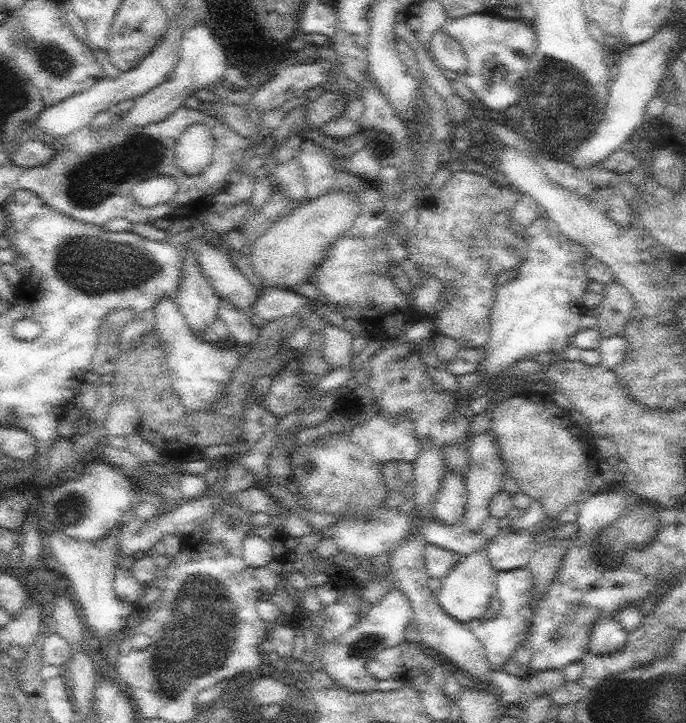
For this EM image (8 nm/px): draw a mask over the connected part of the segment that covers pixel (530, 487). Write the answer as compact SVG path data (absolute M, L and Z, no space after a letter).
M536 393L533 398L504 399L494 410L490 425L490 432L496 434L500 444L507 473L523 493L544 505L546 519L550 521L570 504L579 503L589 493L592 478L601 474L602 455L588 433L547 393Z

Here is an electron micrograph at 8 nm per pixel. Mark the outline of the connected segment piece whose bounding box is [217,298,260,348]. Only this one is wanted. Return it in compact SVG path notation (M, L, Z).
M219 299L219 311L221 320L225 322L227 334L237 343L248 345L252 348L258 340L260 329L250 322L251 314L238 308L228 299Z

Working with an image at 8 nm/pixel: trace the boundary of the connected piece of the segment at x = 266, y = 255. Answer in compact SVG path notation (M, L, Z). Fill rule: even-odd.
M334 187L326 194L310 200L304 206L295 207L284 218L276 221L263 235L253 242L250 260L263 286L290 289L294 284L309 280L314 271L323 263L327 250L346 234L360 214L360 198L351 188Z

